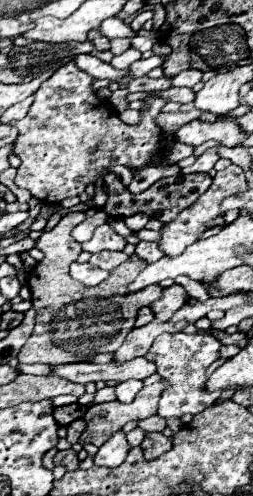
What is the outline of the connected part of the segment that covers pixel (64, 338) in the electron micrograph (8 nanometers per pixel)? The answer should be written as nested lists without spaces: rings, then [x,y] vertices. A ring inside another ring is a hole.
[[[71,211],[65,217],[61,217],[61,221],[53,229],[45,229],[37,239],[37,247],[43,251],[45,257],[27,275],[27,285],[31,289],[31,303],[37,311],[35,331],[21,347],[17,355],[19,363],[61,365],[61,363],[89,361],[91,357],[97,355],[99,347],[107,347],[105,351],[115,351],[123,345],[127,333],[135,327],[137,311],[145,305],[151,305],[163,293],[161,285],[149,285],[135,293],[127,291],[127,285],[147,265],[137,255],[133,255],[129,261],[113,269],[109,279],[97,287],[85,287],[73,281],[69,275],[69,265],[79,257],[81,245],[71,237],[71,231],[83,219],[85,213]],[[87,335],[99,335],[99,337],[87,337]]]

